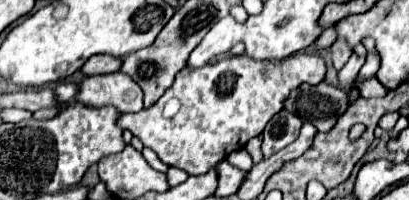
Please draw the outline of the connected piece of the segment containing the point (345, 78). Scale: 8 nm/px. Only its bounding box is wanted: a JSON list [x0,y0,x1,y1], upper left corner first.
[339,54,365,88]

